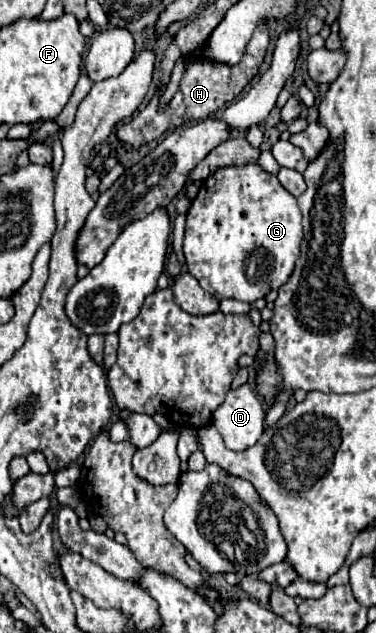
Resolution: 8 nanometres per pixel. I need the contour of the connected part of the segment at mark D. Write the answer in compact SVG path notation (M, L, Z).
M249 383L231 389L213 413L213 425L219 429L225 445L231 451L245 451L253 447L263 435L265 411L259 395Z

